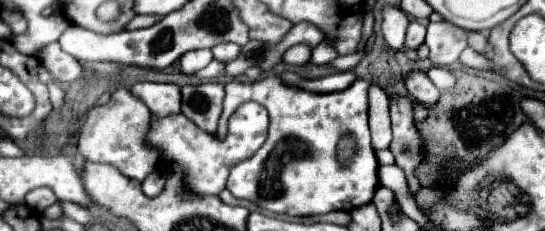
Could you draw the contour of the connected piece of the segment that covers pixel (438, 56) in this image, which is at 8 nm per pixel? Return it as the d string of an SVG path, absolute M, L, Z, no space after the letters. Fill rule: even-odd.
M437 21L437 23L429 23L427 27L427 37L425 43L431 49L431 63L433 65L453 65L461 51L467 47L467 35L469 31L451 25L449 21Z

